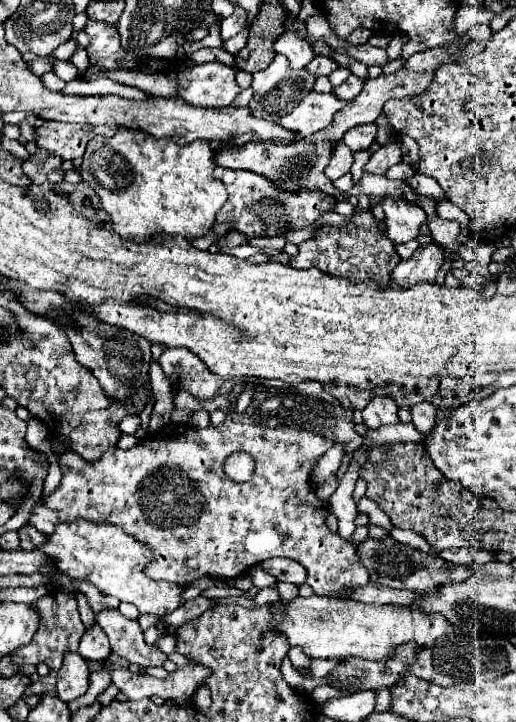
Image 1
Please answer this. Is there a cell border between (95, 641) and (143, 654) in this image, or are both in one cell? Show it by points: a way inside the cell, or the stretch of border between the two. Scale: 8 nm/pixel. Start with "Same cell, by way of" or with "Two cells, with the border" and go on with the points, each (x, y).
Two cells, with the border (97, 624), (102, 628), (103, 634), (106, 634), (107, 642), (109, 642), (110, 644), (112, 655)

